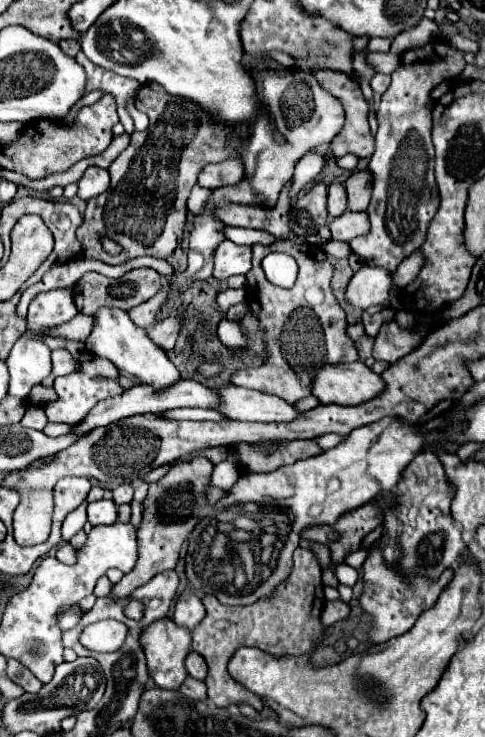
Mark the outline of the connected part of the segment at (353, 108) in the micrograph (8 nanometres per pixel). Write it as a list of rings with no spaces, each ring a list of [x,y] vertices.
[[[319,70],[315,72],[317,74],[317,82],[321,84],[321,88],[325,92],[329,92],[333,98],[337,98],[343,106],[343,112],[345,112],[345,124],[341,128],[341,132],[331,140],[329,144],[329,154],[335,156],[335,158],[341,158],[345,154],[355,154],[359,158],[369,158],[373,154],[373,146],[375,146],[375,136],[369,128],[369,122],[367,122],[367,102],[361,94],[361,88],[357,82],[353,82],[351,78],[347,78],[345,74],[339,74],[339,72],[329,72],[329,70]]]

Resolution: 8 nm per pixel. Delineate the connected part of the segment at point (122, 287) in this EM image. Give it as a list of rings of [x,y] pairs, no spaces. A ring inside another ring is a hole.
[[[137,268],[137,270],[127,272],[121,278],[107,278],[107,276],[89,272],[89,274],[83,274],[81,280],[73,286],[73,300],[81,314],[91,316],[101,306],[111,306],[111,308],[121,308],[121,310],[135,308],[147,302],[151,296],[155,296],[159,288],[161,288],[161,276],[153,268]]]

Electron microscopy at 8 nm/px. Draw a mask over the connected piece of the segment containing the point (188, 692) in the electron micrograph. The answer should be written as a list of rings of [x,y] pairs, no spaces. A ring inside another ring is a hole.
[[[191,676],[181,684],[179,692],[181,692],[183,696],[191,698],[191,700],[205,700],[205,698],[207,698],[207,688],[205,688],[205,684],[199,682],[199,680],[193,680]]]

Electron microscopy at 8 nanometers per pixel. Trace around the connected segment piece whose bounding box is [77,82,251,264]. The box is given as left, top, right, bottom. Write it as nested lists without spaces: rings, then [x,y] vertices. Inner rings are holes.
[[[149,82],[141,86],[141,90],[135,96],[135,106],[149,116],[149,128],[143,132],[131,134],[131,144],[127,146],[127,150],[121,152],[121,156],[113,160],[113,164],[109,166],[109,174],[111,174],[109,188],[87,202],[83,224],[77,228],[77,238],[83,246],[83,256],[97,258],[105,264],[121,264],[137,256],[155,256],[155,258],[171,256],[183,238],[183,226],[187,222],[185,202],[191,188],[197,182],[201,168],[205,164],[217,164],[217,162],[227,160],[227,156],[231,156],[237,148],[241,148],[243,142],[251,136],[249,124],[227,126],[215,120],[195,102],[179,98],[179,96],[169,96],[157,82]],[[103,238],[109,238],[121,244],[123,248],[121,254],[111,256],[109,252],[105,252],[101,244]]]

